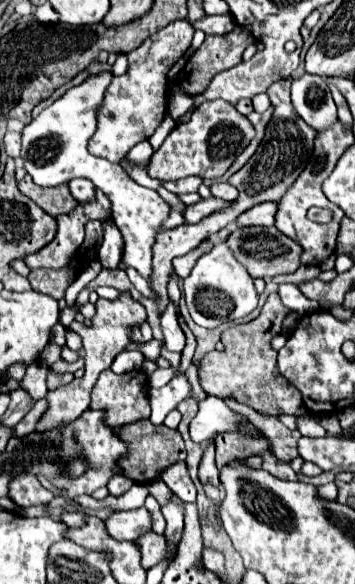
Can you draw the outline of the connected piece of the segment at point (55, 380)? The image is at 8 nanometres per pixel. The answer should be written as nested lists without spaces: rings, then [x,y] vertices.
[[[49,372],[47,386],[49,386],[49,390],[55,390],[55,388],[59,388],[59,386],[71,382],[71,380],[73,380],[73,374],[55,374],[55,372]]]

